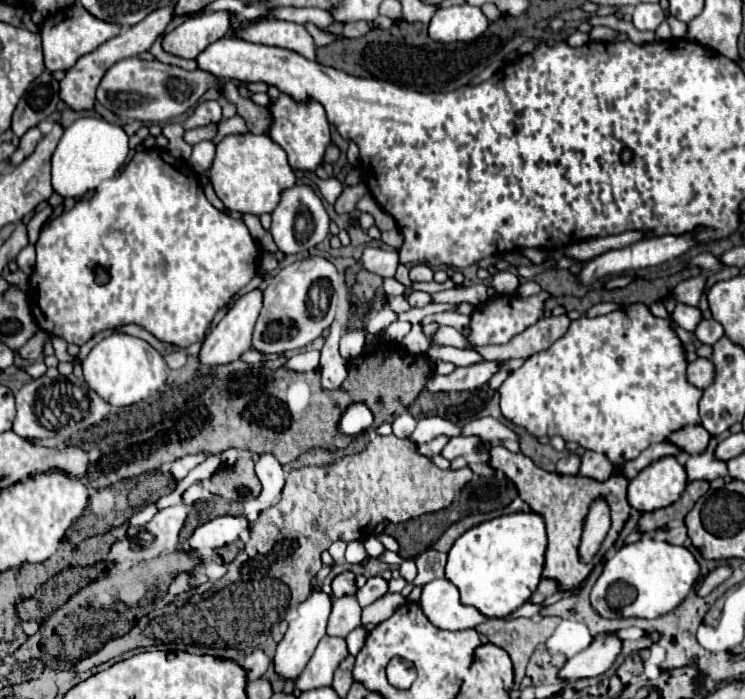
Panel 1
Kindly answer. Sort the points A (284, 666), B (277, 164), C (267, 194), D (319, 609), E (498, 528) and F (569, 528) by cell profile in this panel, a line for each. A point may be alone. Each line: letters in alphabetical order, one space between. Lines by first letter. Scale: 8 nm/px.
A D
B C
E
F

